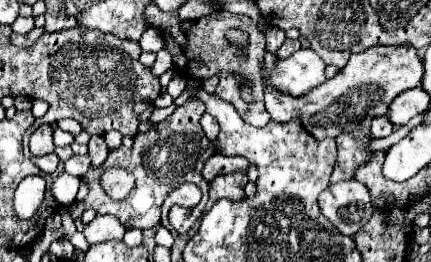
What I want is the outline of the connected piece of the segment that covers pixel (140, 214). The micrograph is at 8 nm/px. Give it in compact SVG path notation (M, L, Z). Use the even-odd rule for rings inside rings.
M192 99L188 103L184 103L182 107L178 107L168 119L164 119L162 123L150 127L148 133L138 133L134 137L134 145L130 149L120 147L110 151L108 159L104 165L122 165L126 167L134 177L136 177L136 185L130 191L130 195L122 201L114 201L114 199L102 199L102 185L100 185L100 169L90 169L86 173L86 181L90 183L90 191L88 195L78 201L72 207L72 219L80 217L84 213L84 209L92 207L98 215L100 213L110 213L116 219L120 219L120 223L128 229L136 227L136 229L150 229L156 227L160 223L160 205L166 199L168 191L172 191L174 187L178 187L180 183L196 183L202 189L202 203L208 199L208 185L202 179L202 167L206 163L206 159L216 151L216 145L212 141L206 139L202 127L200 127L200 117L204 115L206 107L200 99Z

